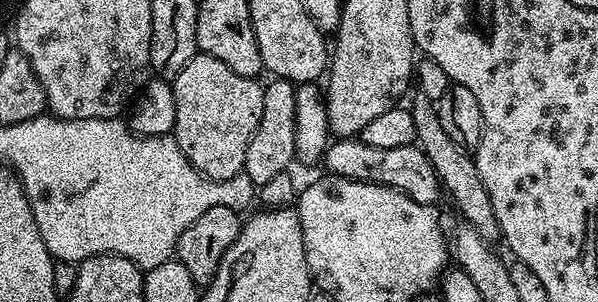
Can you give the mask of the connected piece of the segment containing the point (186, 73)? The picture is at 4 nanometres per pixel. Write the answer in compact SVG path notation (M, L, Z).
M197 54L173 78L176 122L173 135L177 146L201 174L211 180L228 180L245 166L245 150L261 122L264 85L258 79L229 70L225 62Z

